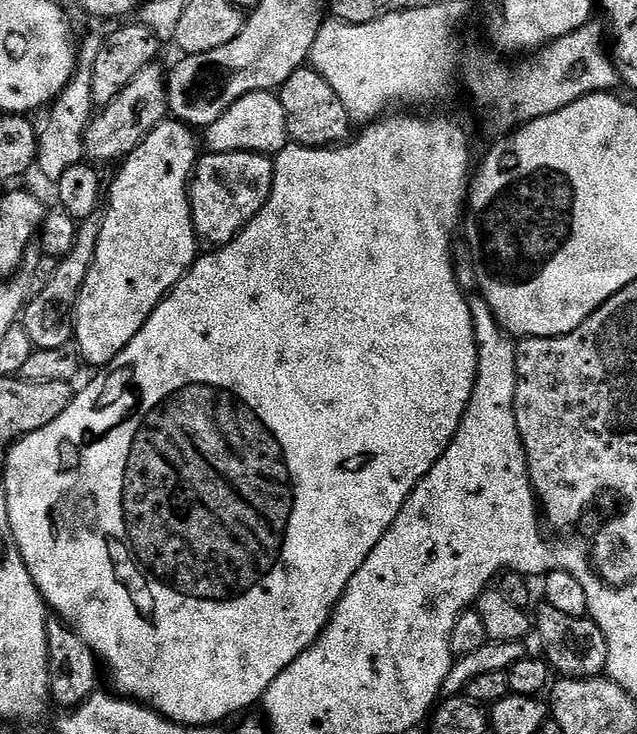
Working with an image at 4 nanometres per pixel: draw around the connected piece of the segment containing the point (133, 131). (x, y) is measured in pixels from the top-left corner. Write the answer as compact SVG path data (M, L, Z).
M159 63L148 64L105 108L92 116L84 132L84 154L89 161L123 161L169 115L166 72Z

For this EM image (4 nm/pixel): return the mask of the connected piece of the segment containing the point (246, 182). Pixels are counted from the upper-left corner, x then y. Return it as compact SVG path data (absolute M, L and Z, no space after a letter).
M208 152L196 161L196 171L190 181L190 199L192 201L192 225L196 239L201 245L215 250L228 244L244 227L266 206L274 182L273 161L267 155L258 152Z

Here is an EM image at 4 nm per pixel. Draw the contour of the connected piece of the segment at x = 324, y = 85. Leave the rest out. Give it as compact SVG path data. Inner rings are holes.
M303 66L294 70L278 89L278 97L285 111L288 139L304 148L327 148L339 146L349 139L348 128L353 127L342 98L334 94L334 86L322 78L316 69Z

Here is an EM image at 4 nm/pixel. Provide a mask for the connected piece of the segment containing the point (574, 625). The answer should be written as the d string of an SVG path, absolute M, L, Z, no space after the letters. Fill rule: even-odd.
M543 603L538 612L534 614L534 630L542 646L543 657L548 661L553 671L565 679L594 680L605 675L608 666L608 647L602 630L588 616L572 618L570 614L560 613L554 606Z

